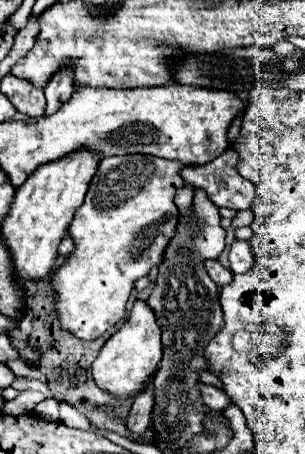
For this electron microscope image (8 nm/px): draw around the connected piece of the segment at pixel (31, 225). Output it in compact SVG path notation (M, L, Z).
M94 149L72 151L68 157L60 161L50 161L48 165L40 165L28 181L20 189L16 189L16 197L12 201L10 213L4 219L2 235L6 245L12 249L12 259L16 265L18 283L24 287L28 279L40 279L50 273L54 267L58 245L62 237L68 233L68 225L82 205L84 195L88 191L88 183L96 173L96 165L104 157Z

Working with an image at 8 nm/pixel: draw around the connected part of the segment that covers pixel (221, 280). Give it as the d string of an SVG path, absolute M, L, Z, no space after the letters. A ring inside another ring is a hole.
M206 261L204 265L206 265L206 271L208 271L208 275L212 277L212 281L214 281L218 287L224 287L224 285L228 285L228 283L232 281L232 277L234 277L234 273L232 273L230 269L222 267L218 261Z

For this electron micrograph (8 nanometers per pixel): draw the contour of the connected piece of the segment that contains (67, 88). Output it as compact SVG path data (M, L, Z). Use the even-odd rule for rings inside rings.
M62 69L62 73L56 73L52 77L52 83L48 83L48 87L46 87L48 107L46 107L44 115L56 113L58 107L72 97L72 93L74 93L74 77L68 69Z

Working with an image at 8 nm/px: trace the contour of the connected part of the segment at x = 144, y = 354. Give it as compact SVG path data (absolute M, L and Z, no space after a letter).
M136 301L128 321L116 331L100 349L98 357L92 363L92 379L94 383L116 399L134 397L144 391L150 383L150 377L158 369L162 359L162 343L160 343L160 327L152 309L148 309L146 301Z

